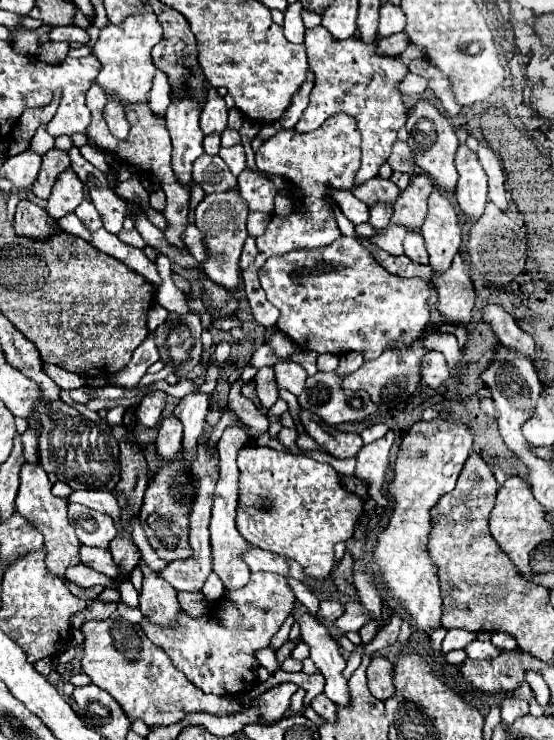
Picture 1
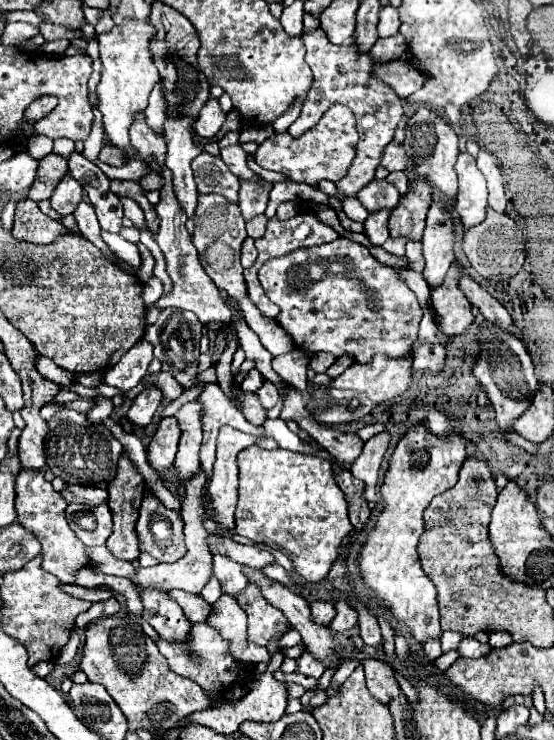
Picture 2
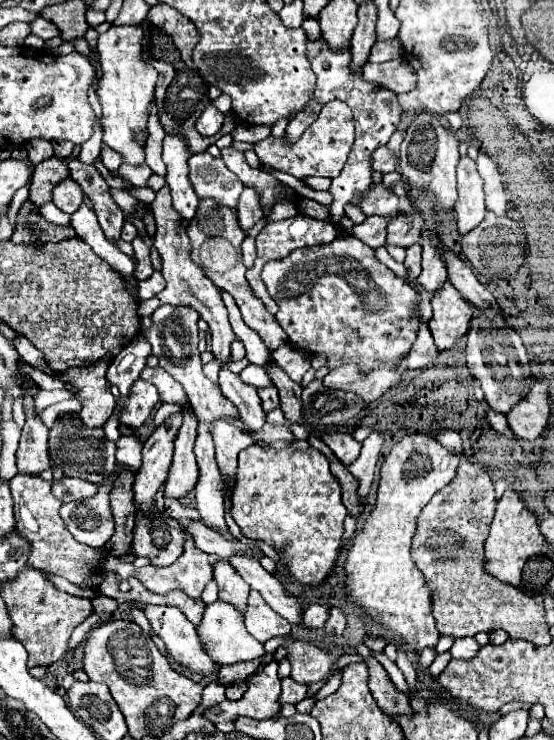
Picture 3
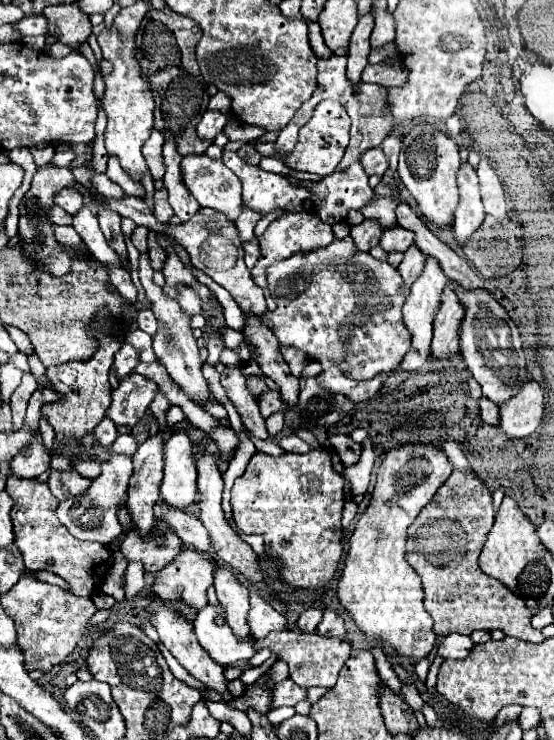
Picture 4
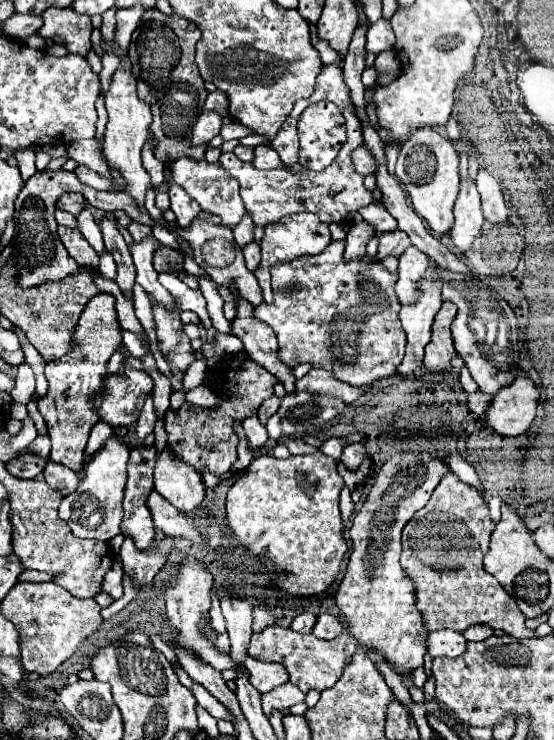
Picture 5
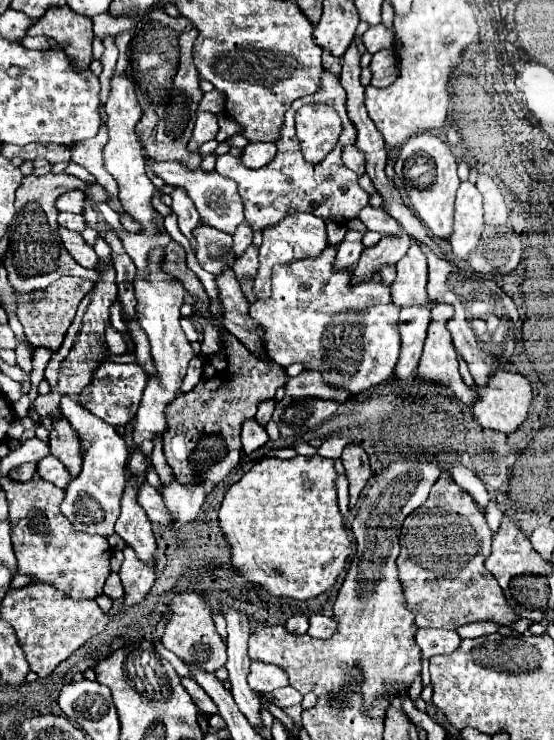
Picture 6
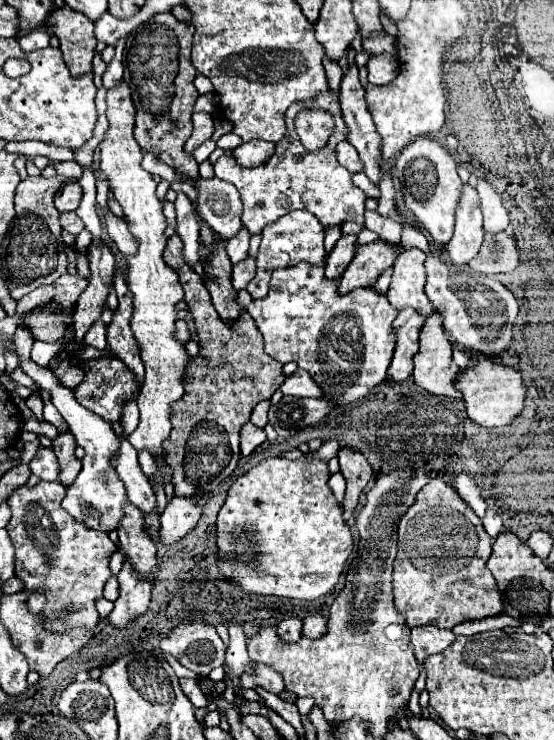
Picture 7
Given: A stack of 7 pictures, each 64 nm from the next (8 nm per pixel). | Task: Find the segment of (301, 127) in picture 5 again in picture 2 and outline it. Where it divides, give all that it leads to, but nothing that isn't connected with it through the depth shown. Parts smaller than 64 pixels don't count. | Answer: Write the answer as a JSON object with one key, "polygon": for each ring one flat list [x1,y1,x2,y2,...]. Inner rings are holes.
{"polygon":[[332,106,332,110,328,110,328,114,324,114,324,118,300,138,292,138,288,132,282,132,264,140,254,158,256,164,266,170,282,172,292,182,303,182,318,188,320,180,338,182,348,174,348,168,356,156,356,144,358,132,354,114,346,106]]}

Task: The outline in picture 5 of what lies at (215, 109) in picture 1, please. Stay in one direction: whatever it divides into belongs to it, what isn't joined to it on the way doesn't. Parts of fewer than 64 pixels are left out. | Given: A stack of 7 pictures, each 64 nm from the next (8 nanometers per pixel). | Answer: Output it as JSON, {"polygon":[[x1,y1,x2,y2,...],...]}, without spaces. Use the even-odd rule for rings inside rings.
{"polygon":[[202,112,196,126,194,126,194,136,192,136,192,144,208,144,214,136,220,134,220,126,222,126,222,116,218,112]]}

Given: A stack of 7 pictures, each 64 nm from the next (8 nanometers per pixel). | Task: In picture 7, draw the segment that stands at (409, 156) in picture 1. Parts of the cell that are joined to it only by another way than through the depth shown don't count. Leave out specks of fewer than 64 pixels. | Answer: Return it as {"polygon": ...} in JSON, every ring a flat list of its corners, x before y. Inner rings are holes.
{"polygon":[[340,142,340,146,336,148,338,152,338,162,348,168,350,172,362,172,362,162,360,162,360,156,356,152,356,148,350,144,350,142]]}

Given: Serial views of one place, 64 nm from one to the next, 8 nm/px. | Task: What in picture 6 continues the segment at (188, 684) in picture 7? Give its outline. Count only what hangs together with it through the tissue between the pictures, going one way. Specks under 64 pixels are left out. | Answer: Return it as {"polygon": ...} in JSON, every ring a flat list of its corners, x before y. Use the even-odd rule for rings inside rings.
{"polygon":[[182,678,182,686,188,690,188,694,192,696,194,704,196,704,202,712,206,712,208,716,218,714,218,708,216,708,216,704,214,704,214,700,196,684,194,678]]}

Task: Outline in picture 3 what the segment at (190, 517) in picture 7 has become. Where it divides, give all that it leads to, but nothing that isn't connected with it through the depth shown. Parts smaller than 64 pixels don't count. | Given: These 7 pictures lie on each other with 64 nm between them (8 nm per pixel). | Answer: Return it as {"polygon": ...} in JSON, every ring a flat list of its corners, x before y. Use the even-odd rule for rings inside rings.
{"polygon":[[192,408,182,410,182,426,174,446,174,460,166,478,166,496,184,498,198,482,198,464,194,456,194,442,198,436,198,422]]}

